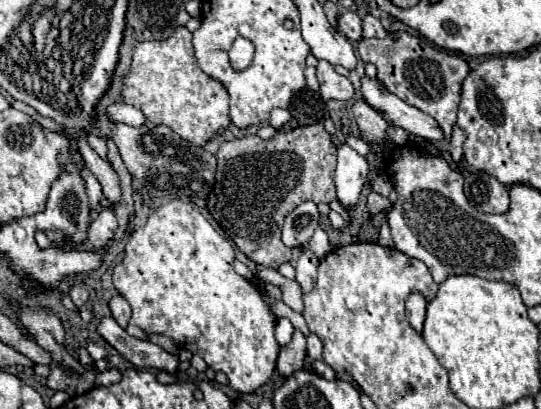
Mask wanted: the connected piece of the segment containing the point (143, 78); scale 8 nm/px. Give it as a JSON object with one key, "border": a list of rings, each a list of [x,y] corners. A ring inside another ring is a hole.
{"border":[[[186,27],[174,29],[174,33],[164,41],[136,43],[130,73],[124,77],[122,97],[144,113],[148,129],[166,125],[196,147],[204,147],[232,125],[228,115],[228,91],[220,81],[208,77],[198,67],[192,49],[192,33]],[[162,75],[174,75],[176,81],[164,83]],[[178,77],[182,79],[178,81]]]}

